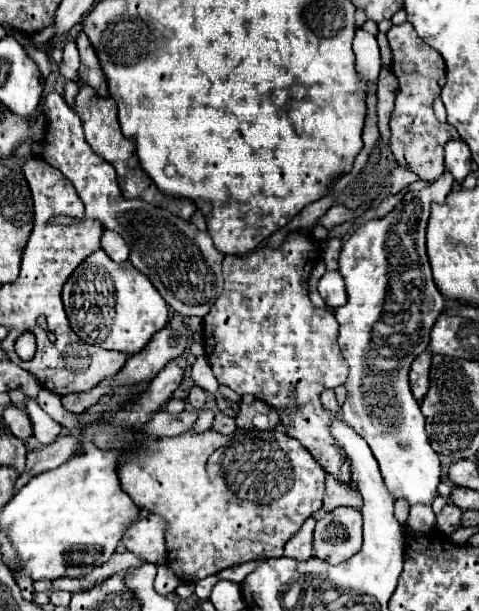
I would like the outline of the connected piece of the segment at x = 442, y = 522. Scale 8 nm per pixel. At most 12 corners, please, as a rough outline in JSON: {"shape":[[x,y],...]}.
{"shape":[[453,503],[443,507],[437,527],[445,535],[459,527],[461,509]]}

